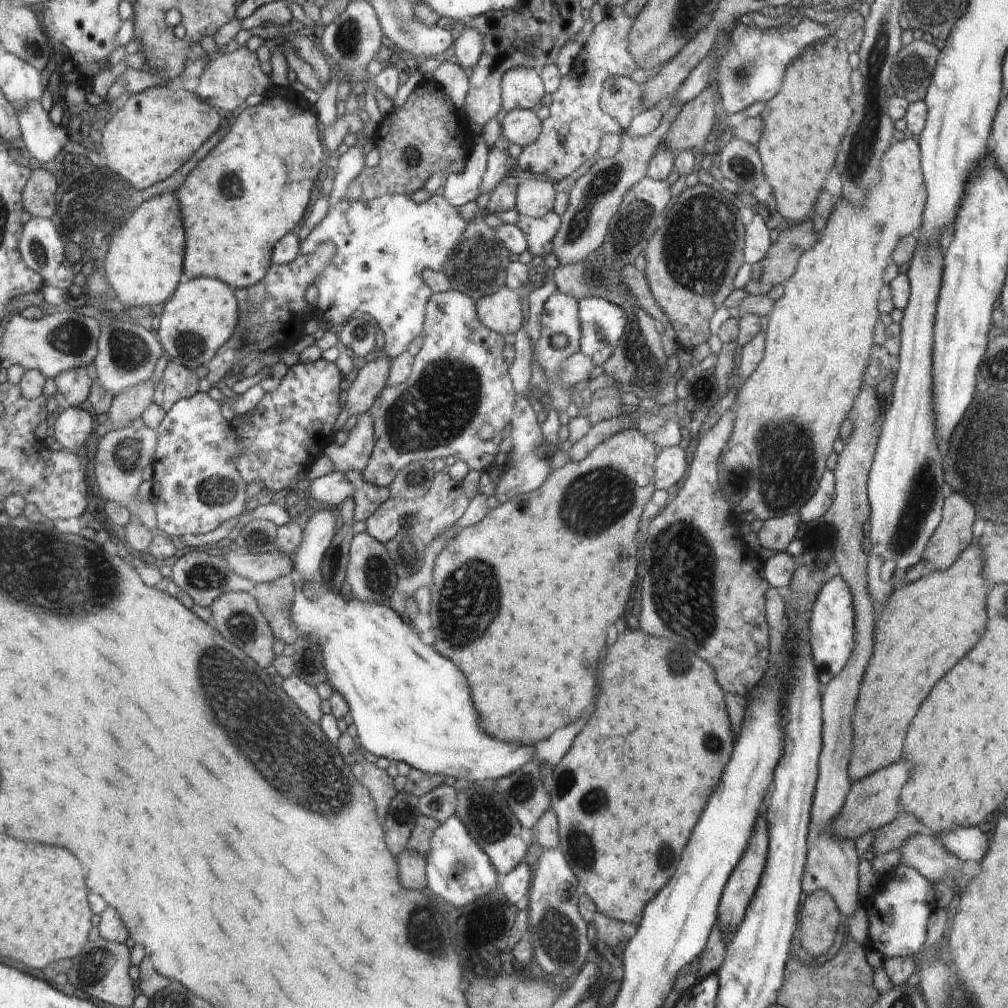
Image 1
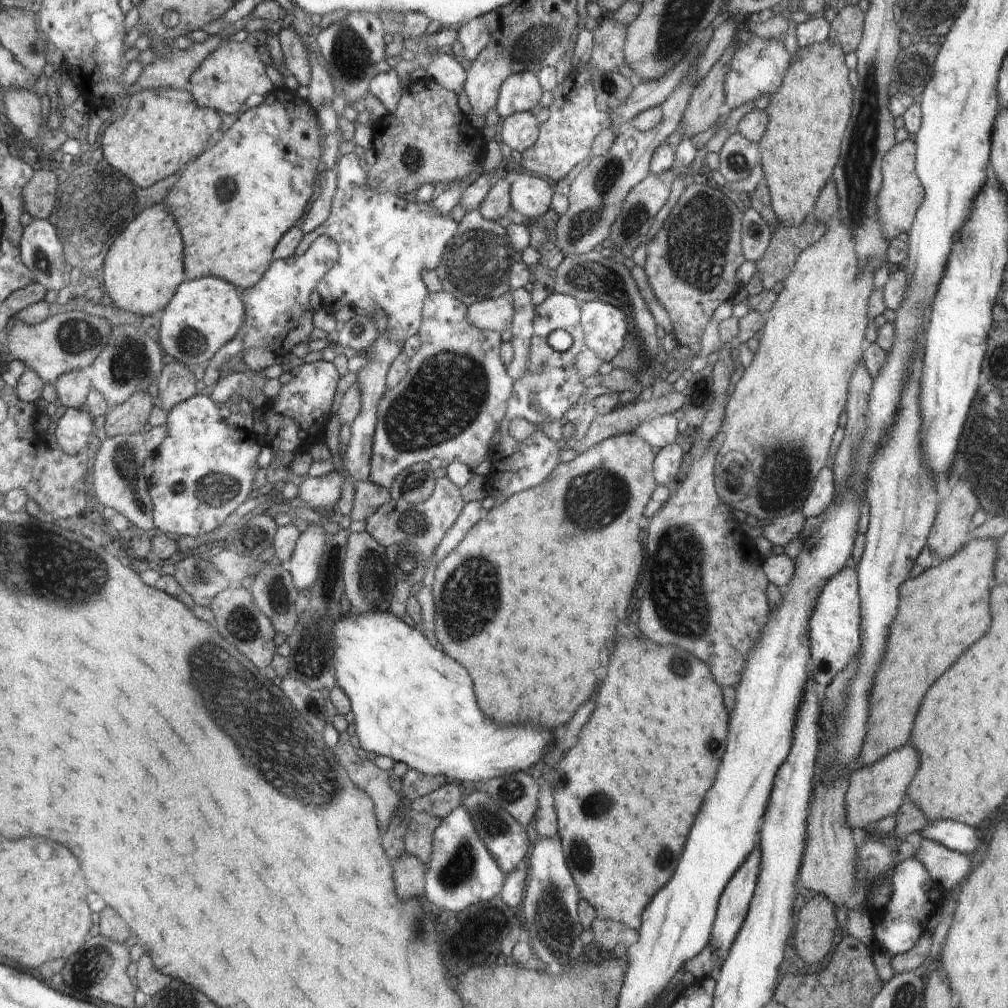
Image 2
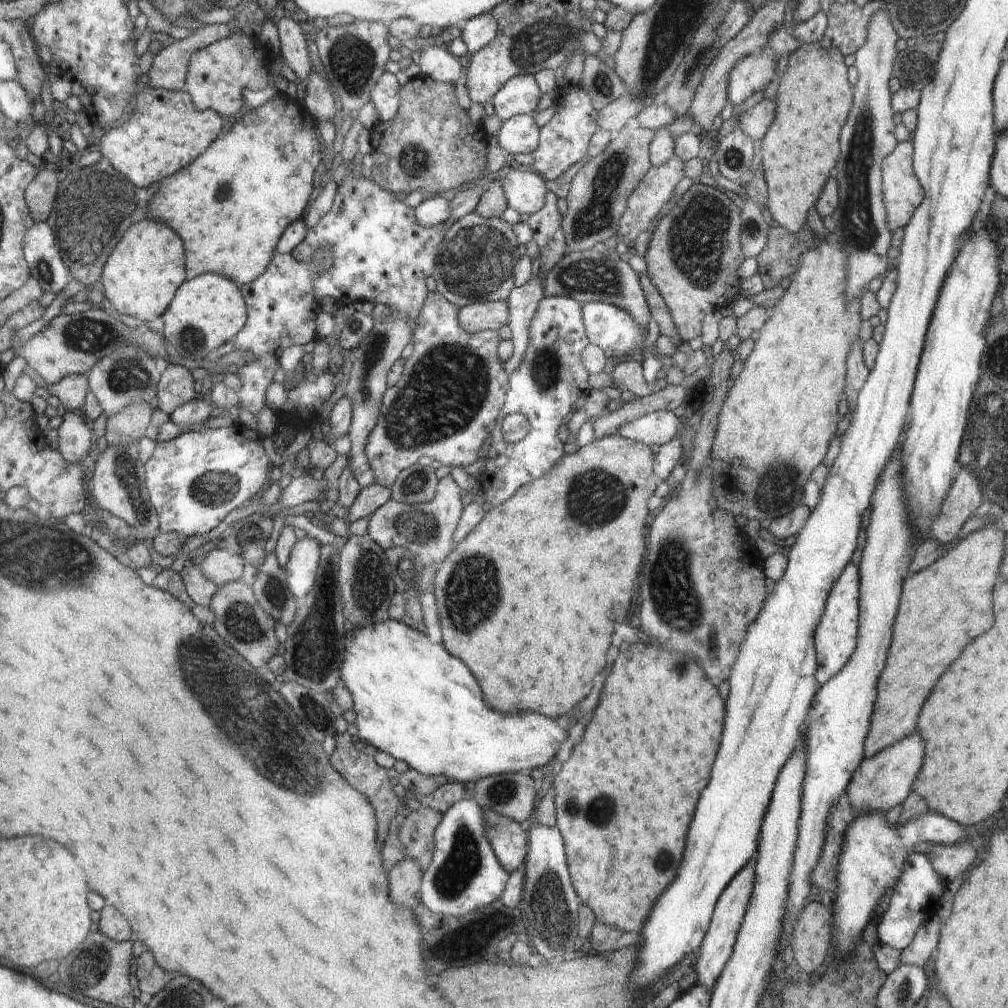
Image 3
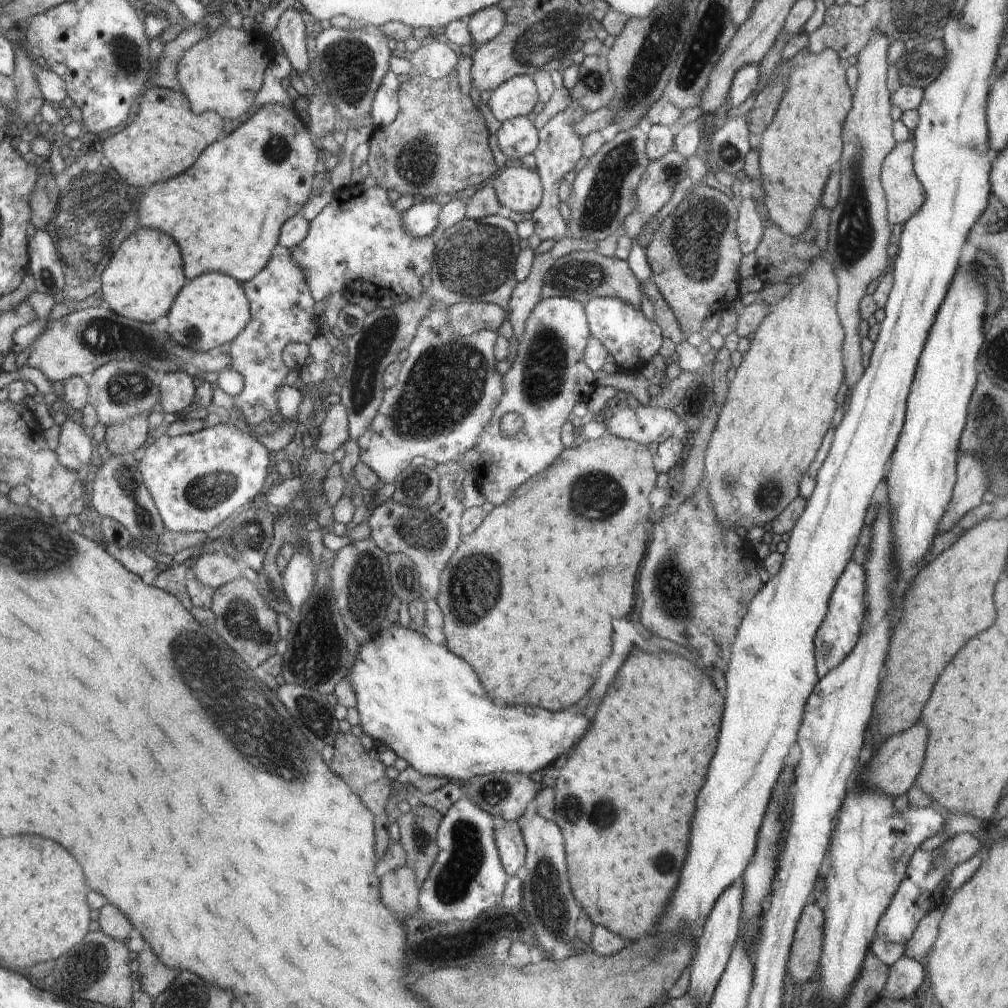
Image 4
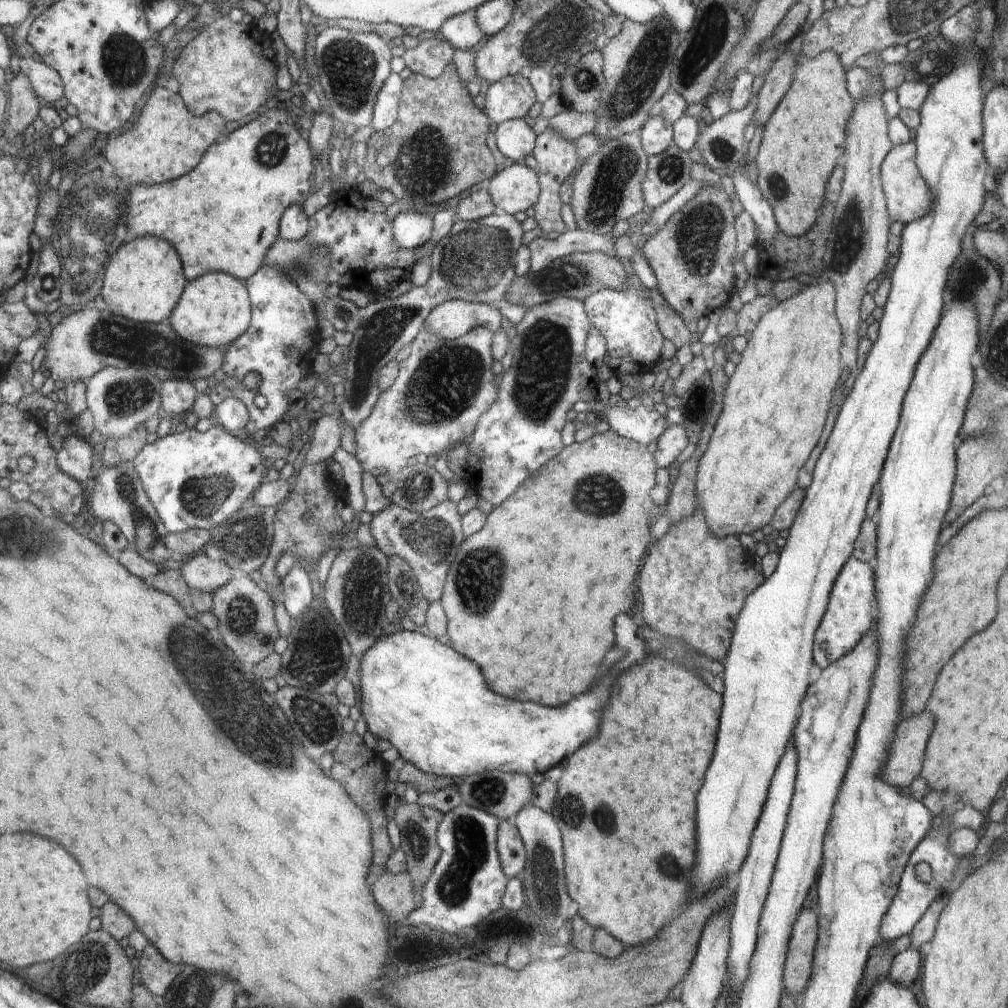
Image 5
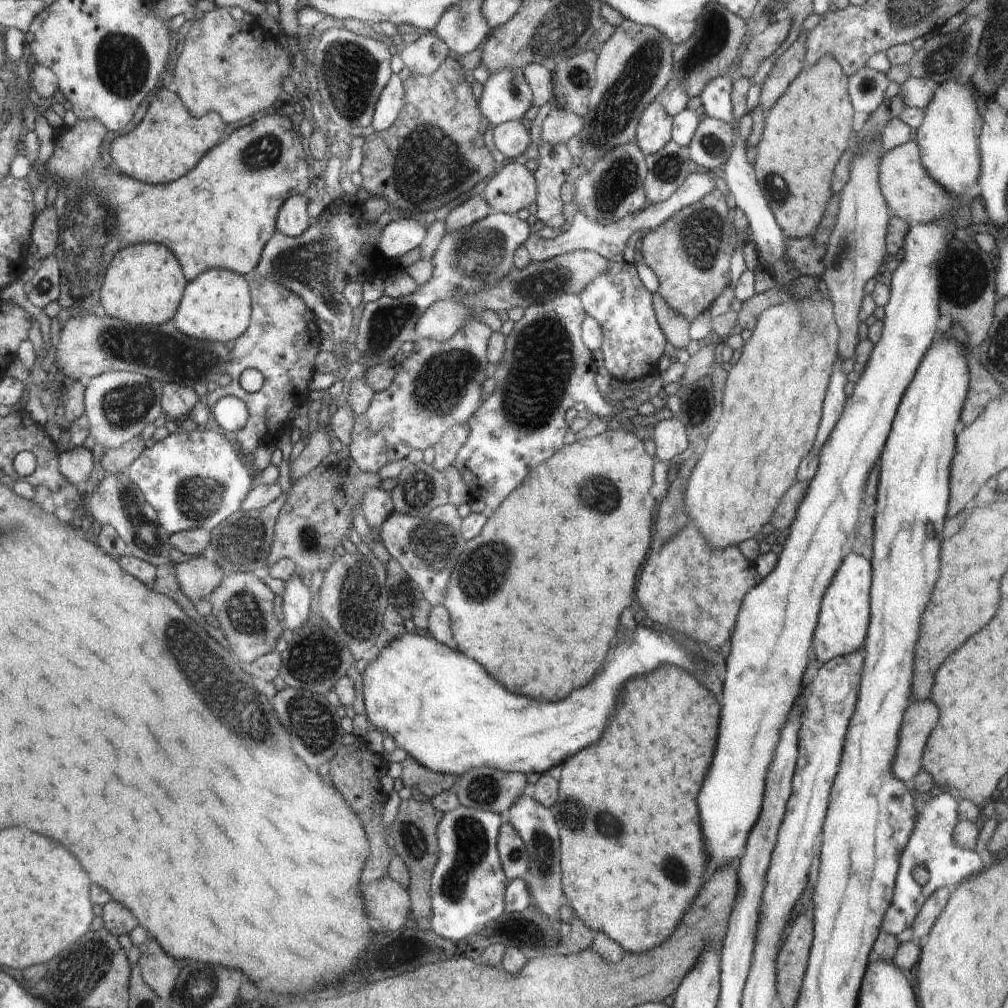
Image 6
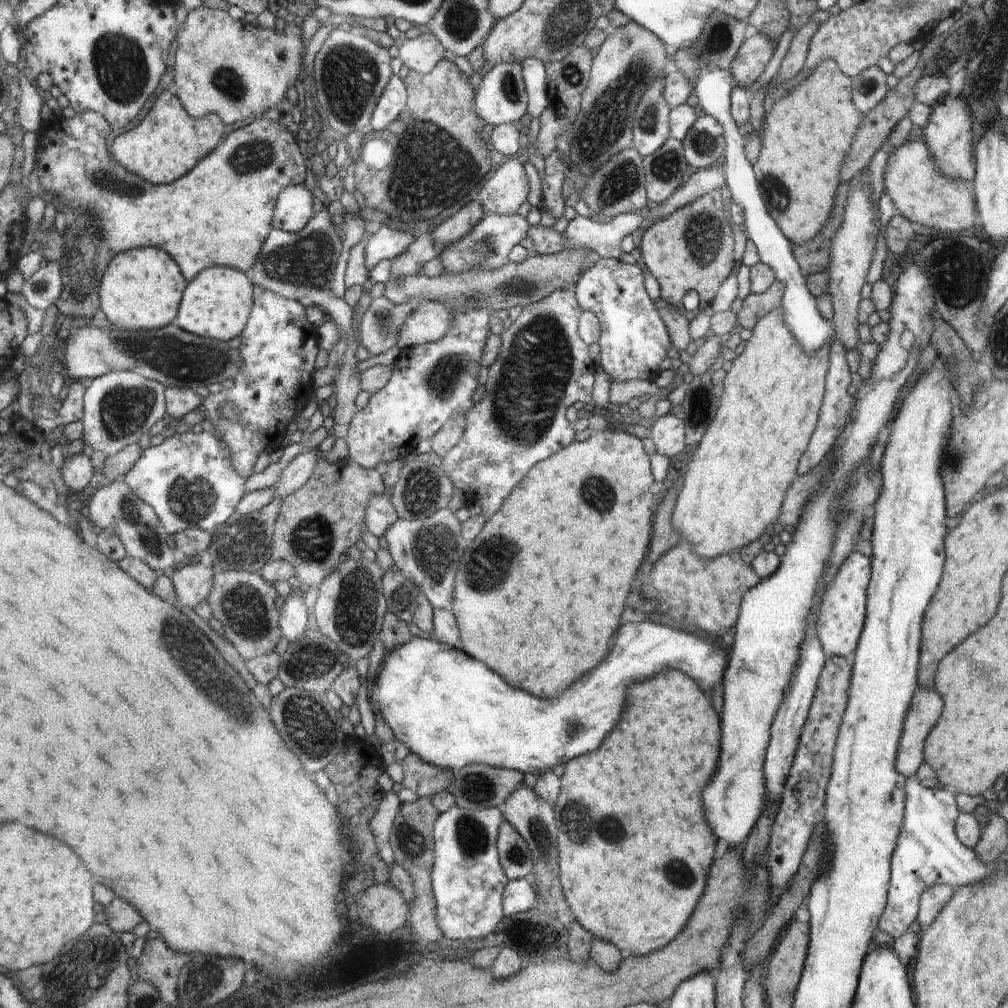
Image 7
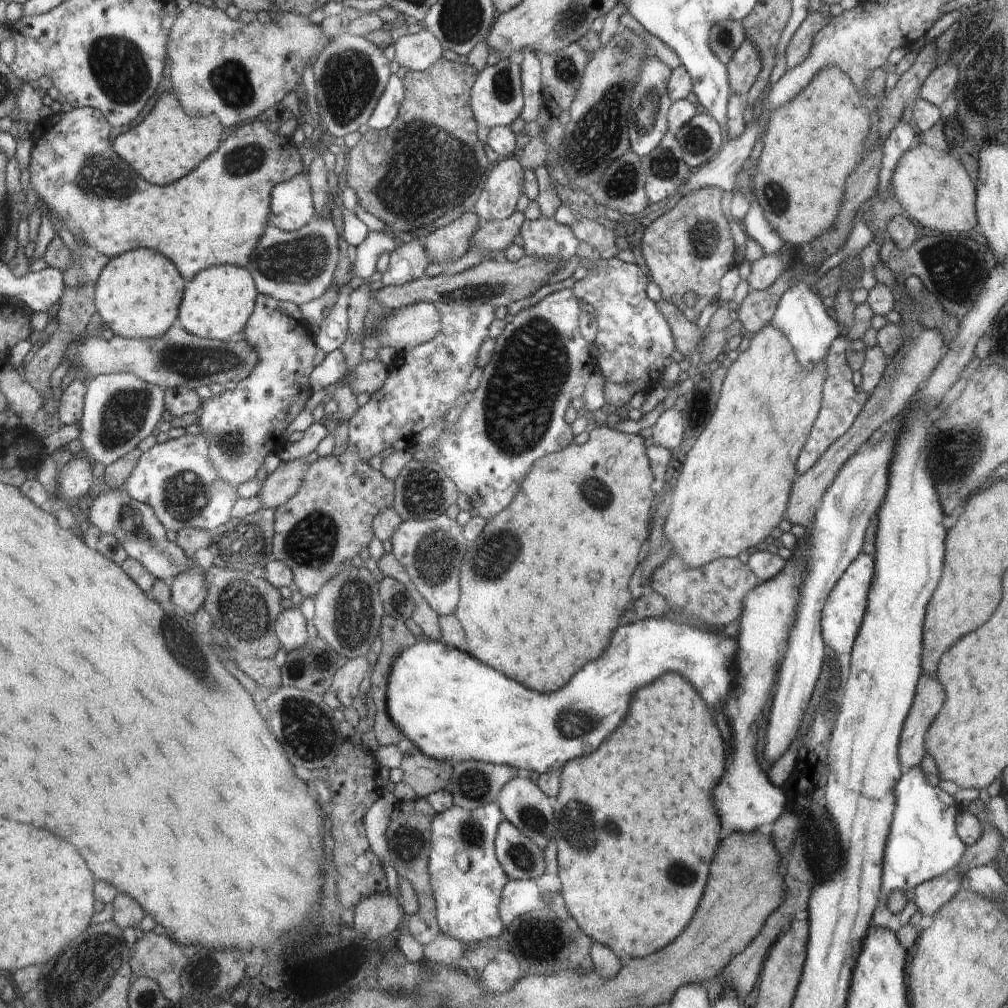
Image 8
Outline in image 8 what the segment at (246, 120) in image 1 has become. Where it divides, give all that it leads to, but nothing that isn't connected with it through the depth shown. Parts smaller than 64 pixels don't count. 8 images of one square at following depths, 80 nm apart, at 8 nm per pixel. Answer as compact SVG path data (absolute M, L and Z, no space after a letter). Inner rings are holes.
M92 107L73 109L68 113L54 113L40 120L32 134L30 134L32 148L28 166L30 170L30 185L36 189L40 200L39 204L43 207L44 211L52 212L54 220L62 222L62 226L65 225L74 238L84 237L85 243L88 243L90 247L94 247L98 253L112 258L117 257L122 252L152 248L152 250L158 250L158 252L166 254L166 258L170 258L178 266L177 269L188 282L192 281L201 270L209 269L216 265L234 265L237 267L248 265L256 243L264 234L266 226L269 225L269 217L272 215L272 190L277 185L280 185L281 182L289 181L291 178L303 174L302 168L304 166L302 166L300 154L296 150L296 145L290 142L290 137L285 137L277 131L269 130L266 123L262 121L254 121L233 130L228 138L222 142L221 148L209 154L192 173L188 173L185 177L169 185L154 185L153 183L149 183L145 178L142 178L123 158L117 155L115 150L110 148L110 132L112 132L110 125L105 115Z

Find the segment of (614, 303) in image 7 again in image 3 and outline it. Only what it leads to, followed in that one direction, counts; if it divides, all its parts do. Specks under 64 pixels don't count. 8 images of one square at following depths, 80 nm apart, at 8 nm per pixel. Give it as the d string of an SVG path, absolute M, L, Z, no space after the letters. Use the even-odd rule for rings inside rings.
M602 301L587 302L584 308L586 330L590 342L598 345L607 358L631 358L633 350L640 344L646 343L648 330L642 329L633 321L633 318L621 307Z

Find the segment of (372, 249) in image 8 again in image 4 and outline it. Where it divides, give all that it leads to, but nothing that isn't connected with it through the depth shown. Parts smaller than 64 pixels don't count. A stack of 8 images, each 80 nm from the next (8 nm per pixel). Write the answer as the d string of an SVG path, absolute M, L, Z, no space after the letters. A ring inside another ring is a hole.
M435 201L416 203L403 214L406 230L415 237L431 235L439 225L440 211L441 207Z

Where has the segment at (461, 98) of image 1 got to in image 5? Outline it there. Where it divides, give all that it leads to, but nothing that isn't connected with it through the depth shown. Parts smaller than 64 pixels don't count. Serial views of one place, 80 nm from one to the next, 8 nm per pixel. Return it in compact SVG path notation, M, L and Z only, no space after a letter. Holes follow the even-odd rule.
M425 34L415 48L403 48L399 52L412 72L436 78L452 62L454 51L453 46L438 34Z

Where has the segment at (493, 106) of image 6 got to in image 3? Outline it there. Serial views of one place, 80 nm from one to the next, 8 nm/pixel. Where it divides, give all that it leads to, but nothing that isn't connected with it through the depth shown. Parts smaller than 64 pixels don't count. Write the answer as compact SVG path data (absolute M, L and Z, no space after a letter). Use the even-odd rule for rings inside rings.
M518 75L502 85L501 90L493 96L495 114L502 121L519 114L536 112L540 100L540 87L535 75Z

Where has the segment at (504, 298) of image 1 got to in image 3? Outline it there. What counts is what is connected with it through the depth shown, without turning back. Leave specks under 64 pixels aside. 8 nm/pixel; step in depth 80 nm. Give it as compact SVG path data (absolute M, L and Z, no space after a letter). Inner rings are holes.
M484 301L461 307L459 321L472 332L490 329L498 331L509 324L509 306L507 301Z

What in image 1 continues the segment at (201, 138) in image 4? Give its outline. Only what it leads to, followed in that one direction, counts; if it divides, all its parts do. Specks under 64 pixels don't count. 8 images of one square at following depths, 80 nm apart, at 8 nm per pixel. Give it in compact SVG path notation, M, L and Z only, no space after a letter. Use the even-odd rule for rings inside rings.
M156 85L125 96L116 114L102 127L101 162L138 190L174 174L218 130L220 116L195 92Z

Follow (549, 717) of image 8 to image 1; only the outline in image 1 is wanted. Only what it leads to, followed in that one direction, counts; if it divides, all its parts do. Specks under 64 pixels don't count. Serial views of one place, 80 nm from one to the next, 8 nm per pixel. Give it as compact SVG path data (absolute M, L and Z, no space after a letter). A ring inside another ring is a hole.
M317 573L308 581L295 580L292 621L299 636L311 638L319 646L327 681L348 703L359 745L364 750L397 763L406 762L426 774L452 776L473 783L496 782L500 777L516 773L536 754L534 745L498 742L480 730L464 674L432 646L424 646L416 631L400 620L388 602L364 602L356 597L345 601L342 593L327 587Z

